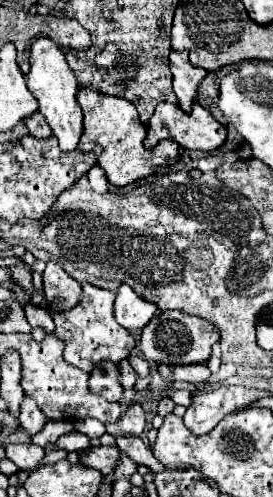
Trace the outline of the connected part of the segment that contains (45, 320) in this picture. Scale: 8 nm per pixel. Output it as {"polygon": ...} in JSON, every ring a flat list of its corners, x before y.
{"polygon":[[29,304,29,308,25,310,25,316,27,316,27,320,29,320,29,324,35,328,35,326,39,326,39,328,43,328,45,330,45,334,53,334,55,332,55,324,53,324,53,318,49,316,49,312,47,310,43,310,41,306,33,306,33,304]]}

